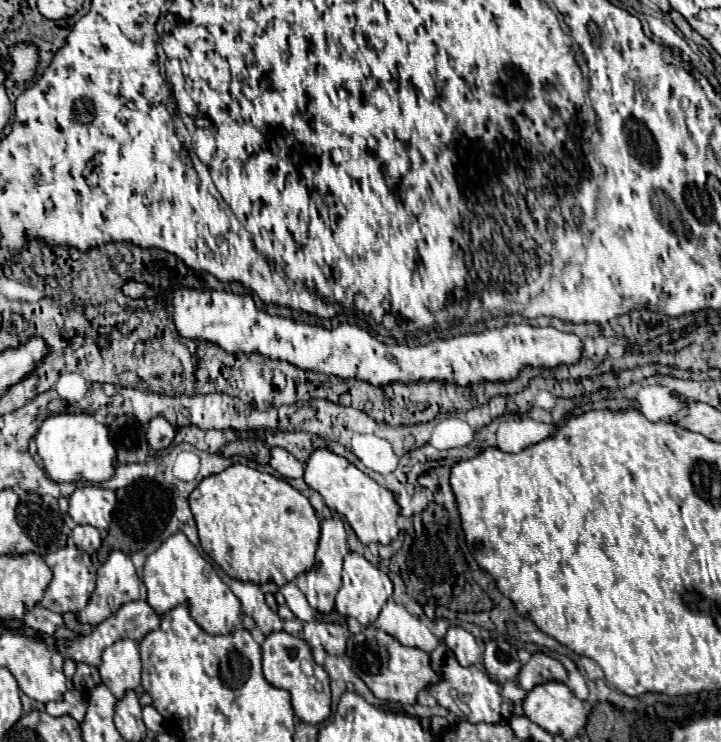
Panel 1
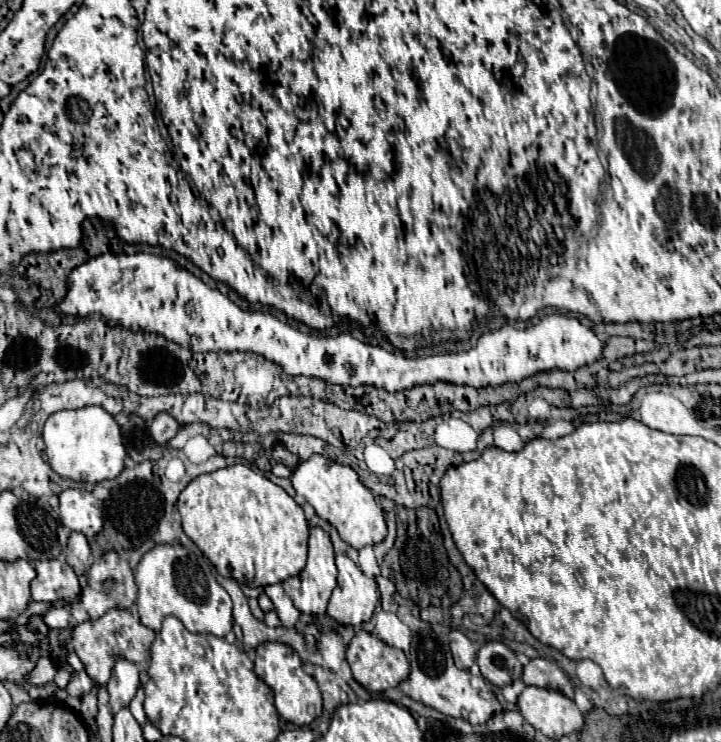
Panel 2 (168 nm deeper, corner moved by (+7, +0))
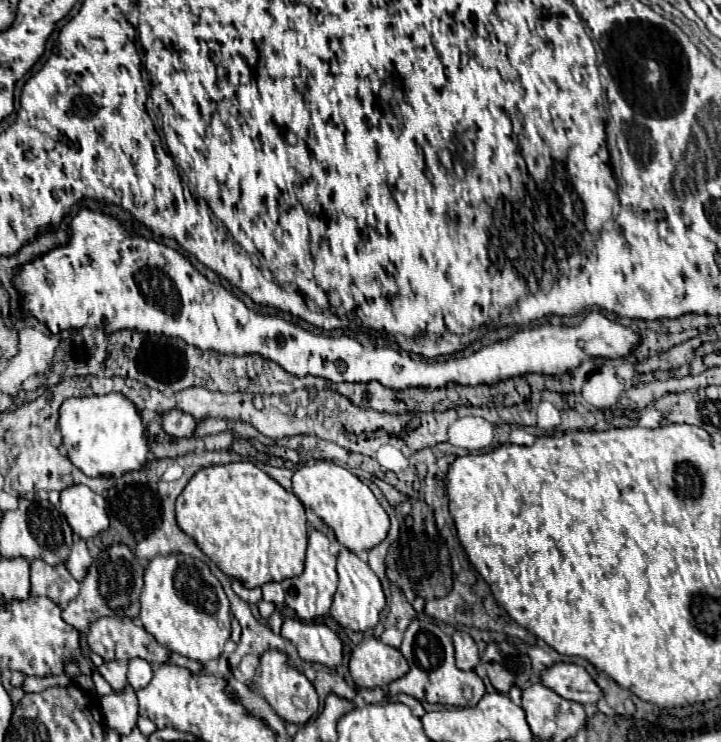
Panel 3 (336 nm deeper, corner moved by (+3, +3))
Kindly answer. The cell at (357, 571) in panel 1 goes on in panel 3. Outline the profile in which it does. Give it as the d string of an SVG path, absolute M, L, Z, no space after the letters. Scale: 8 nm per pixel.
M341 549L337 555L337 573L339 573L339 589L331 605L331 617L341 627L351 631L373 629L379 623L381 611L385 607L385 595L377 575L371 571L371 567L365 561L361 561L353 551L347 549Z

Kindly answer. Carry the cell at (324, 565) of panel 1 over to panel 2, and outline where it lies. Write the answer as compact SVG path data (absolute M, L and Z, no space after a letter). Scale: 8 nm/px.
M311 526L311 534L309 534L309 558L307 558L307 566L293 578L287 578L283 582L283 588L287 592L287 596L293 600L293 604L303 612L303 614L325 614L327 610L327 602L329 596L333 592L333 588L337 586L337 568L335 568L335 560L333 560L333 546L331 546L331 538L329 534L319 528L319 526Z

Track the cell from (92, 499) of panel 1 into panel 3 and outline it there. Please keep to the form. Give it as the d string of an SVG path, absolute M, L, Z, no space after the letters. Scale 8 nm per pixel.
M73 485L61 491L61 513L81 539L95 537L109 527L105 499L85 485Z

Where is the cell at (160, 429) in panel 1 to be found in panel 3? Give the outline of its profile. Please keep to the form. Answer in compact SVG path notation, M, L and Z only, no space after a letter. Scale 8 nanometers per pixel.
M169 411L163 415L163 429L171 437L191 437L195 433L197 419L185 411Z

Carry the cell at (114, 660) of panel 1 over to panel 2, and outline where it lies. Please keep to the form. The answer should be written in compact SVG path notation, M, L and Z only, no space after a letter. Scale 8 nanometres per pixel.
M117 658L113 666L113 676L107 682L111 710L117 712L129 706L131 698L137 692L137 686L139 686L139 668L125 658Z

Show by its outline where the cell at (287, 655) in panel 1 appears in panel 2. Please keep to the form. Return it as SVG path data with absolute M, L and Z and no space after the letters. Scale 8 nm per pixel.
M263 642L257 646L255 674L275 692L275 706L281 718L297 726L307 726L321 716L321 690L313 676L305 674L299 654L281 642Z

